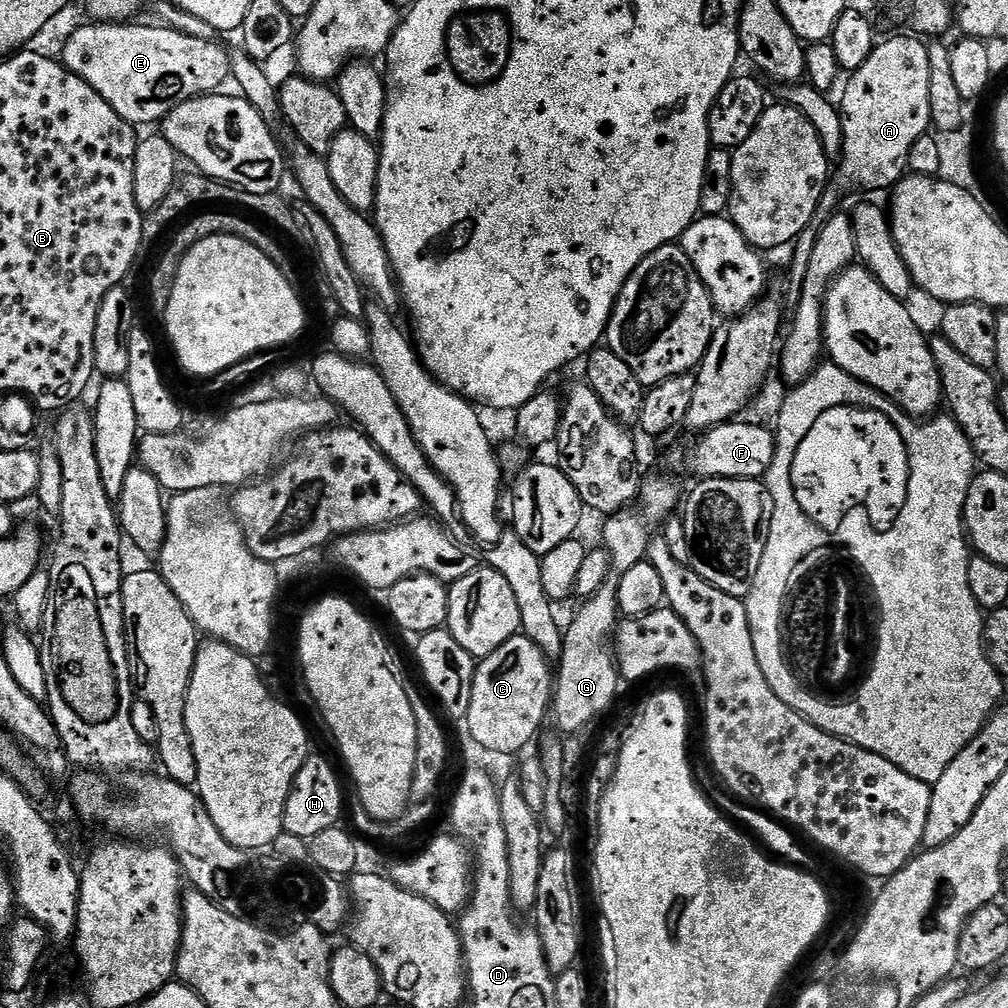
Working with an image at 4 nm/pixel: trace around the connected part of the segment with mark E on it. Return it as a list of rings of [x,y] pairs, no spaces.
[[[87,22],[72,32],[64,44],[64,67],[82,78],[101,98],[108,103],[126,123],[159,125],[182,102],[195,96],[215,93],[230,76],[228,66],[229,49],[216,40],[190,38],[167,26],[147,28],[141,22]]]

